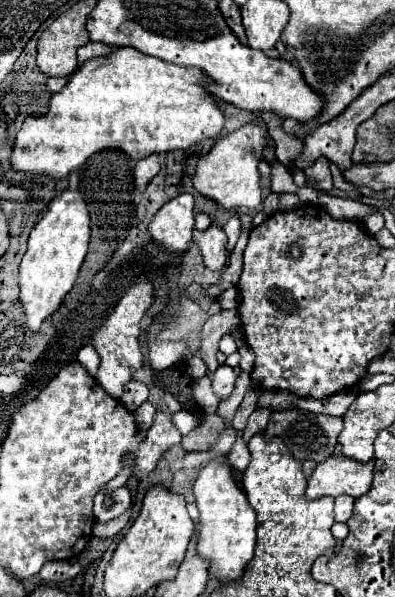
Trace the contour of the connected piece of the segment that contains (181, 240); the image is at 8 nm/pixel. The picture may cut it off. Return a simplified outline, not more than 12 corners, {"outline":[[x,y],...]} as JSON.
{"outline":[[179,194],[149,222],[149,234],[185,252],[193,232],[193,196]]}

